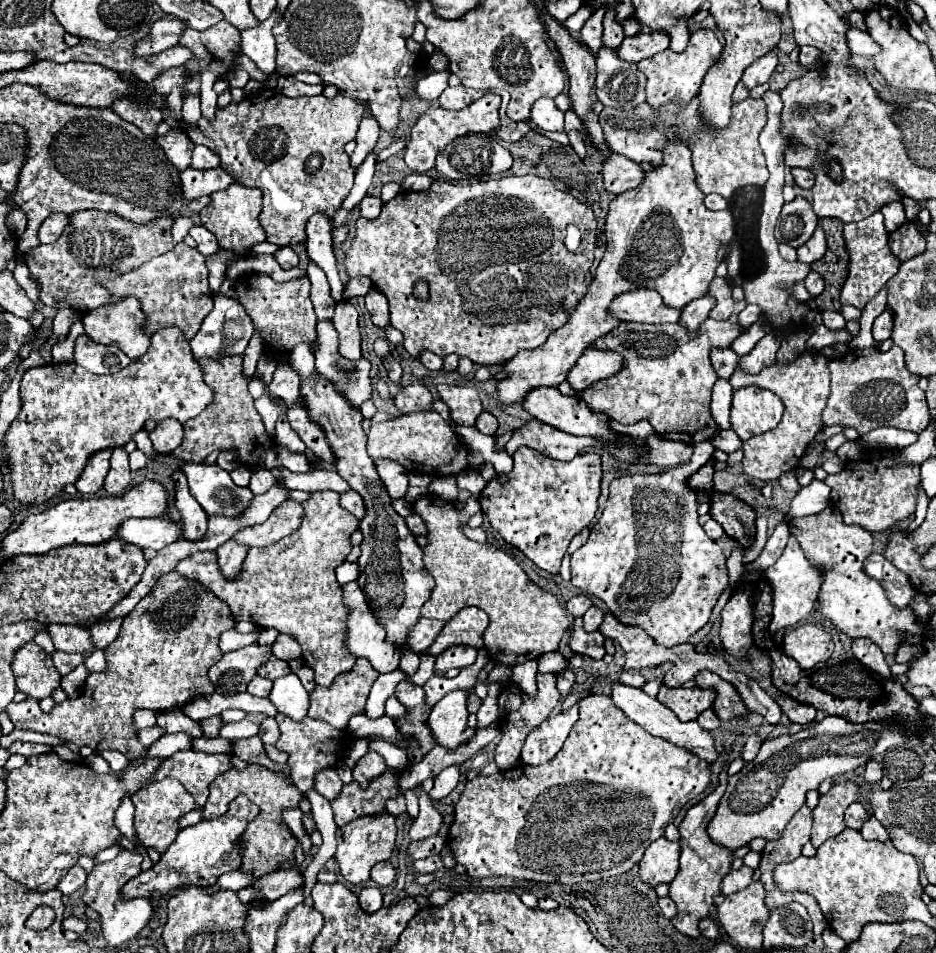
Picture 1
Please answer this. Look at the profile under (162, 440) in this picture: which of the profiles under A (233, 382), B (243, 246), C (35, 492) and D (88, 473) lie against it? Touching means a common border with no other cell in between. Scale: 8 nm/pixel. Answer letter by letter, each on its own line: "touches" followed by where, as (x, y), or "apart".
A: touches (182, 439)
B: apart
C: touches (172, 418)
D: apart

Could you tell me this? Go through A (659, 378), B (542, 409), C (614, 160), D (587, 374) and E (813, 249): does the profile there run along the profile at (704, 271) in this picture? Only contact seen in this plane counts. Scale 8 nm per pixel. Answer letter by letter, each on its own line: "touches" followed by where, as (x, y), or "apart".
A: touches (605, 334)
B: touches (534, 389)
C: touches (633, 188)
D: touches (577, 360)
E: apart

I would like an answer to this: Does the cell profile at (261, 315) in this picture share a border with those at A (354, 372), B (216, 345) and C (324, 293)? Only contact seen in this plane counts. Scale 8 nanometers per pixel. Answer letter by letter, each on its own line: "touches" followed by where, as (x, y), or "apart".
A: touches (316, 332)
B: touches (246, 313)
C: touches (310, 297)

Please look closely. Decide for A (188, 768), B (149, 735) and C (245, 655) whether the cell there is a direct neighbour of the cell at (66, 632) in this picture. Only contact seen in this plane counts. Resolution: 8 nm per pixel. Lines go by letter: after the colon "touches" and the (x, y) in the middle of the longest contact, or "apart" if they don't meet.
A: apart
B: apart
C: apart

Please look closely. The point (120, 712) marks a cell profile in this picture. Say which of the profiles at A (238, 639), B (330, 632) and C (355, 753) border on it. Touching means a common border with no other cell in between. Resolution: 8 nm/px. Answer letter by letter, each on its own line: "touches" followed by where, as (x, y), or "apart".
A: touches (218, 640)
B: touches (211, 591)
C: apart

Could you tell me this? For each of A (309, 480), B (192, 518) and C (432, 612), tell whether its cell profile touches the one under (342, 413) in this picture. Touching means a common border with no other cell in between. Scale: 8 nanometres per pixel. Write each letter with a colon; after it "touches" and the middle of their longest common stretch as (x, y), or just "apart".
A: touches (344, 479)
B: apart
C: touches (430, 576)

